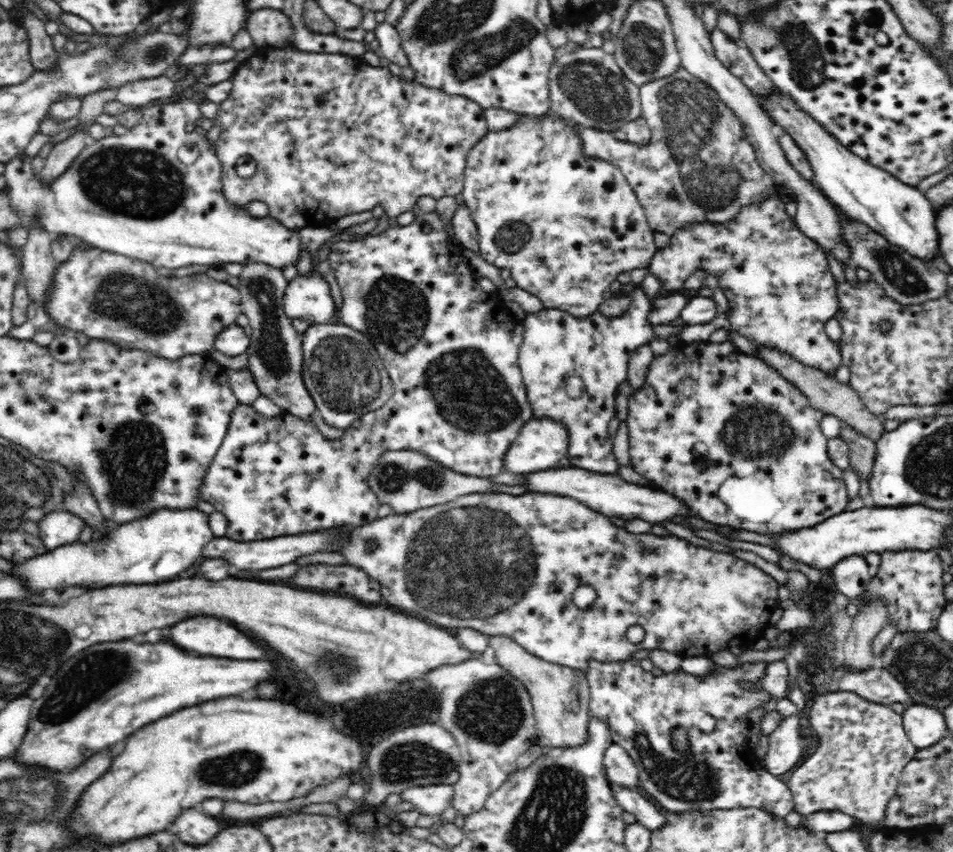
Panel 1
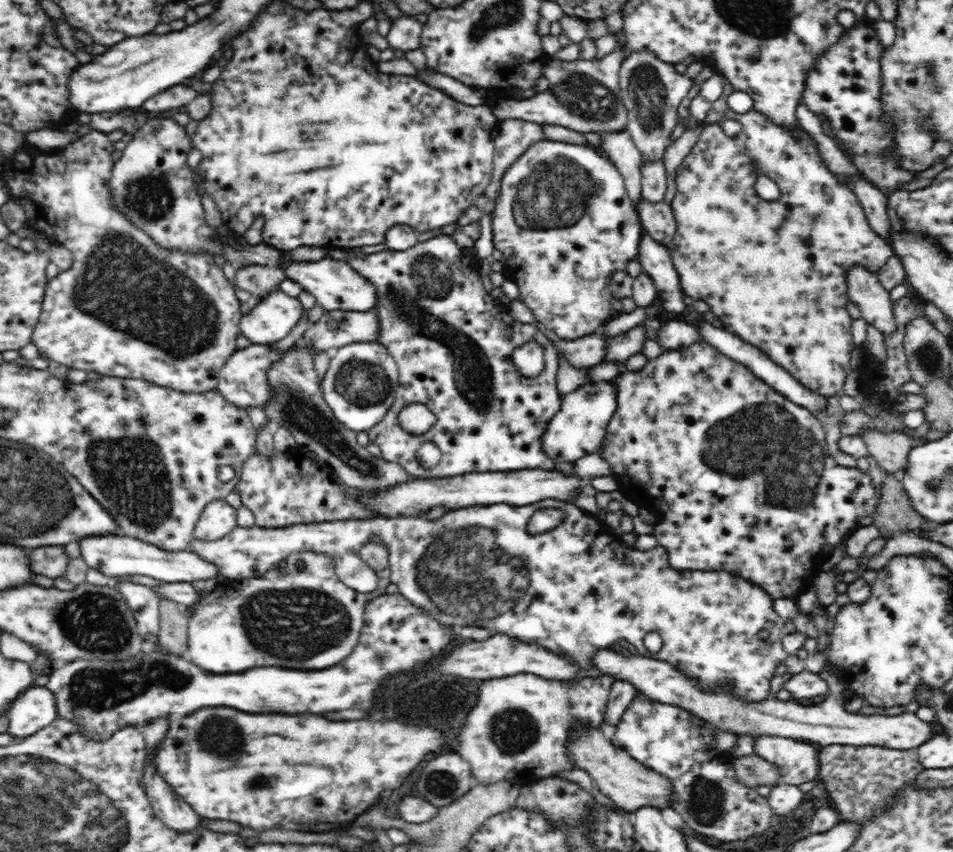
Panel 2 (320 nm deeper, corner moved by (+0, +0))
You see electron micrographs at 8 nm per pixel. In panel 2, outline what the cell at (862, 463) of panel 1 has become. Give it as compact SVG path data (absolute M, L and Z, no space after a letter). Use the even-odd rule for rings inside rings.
M887 473L887 479L880 487L880 504L876 506L876 512L873 520L873 524L877 526L881 539L889 539L894 536L894 531L908 531L918 533L924 528L929 528L930 522L927 521L920 513L917 513L912 507L912 501L908 499L906 491L904 491L904 485L900 481L899 475L894 476Z

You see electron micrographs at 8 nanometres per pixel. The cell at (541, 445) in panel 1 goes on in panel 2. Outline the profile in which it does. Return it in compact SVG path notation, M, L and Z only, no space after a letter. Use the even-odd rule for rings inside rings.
M611 381L587 382L562 396L559 412L548 423L542 436L542 451L556 462L570 462L587 453L596 453L606 436L607 426L616 413L616 385Z

